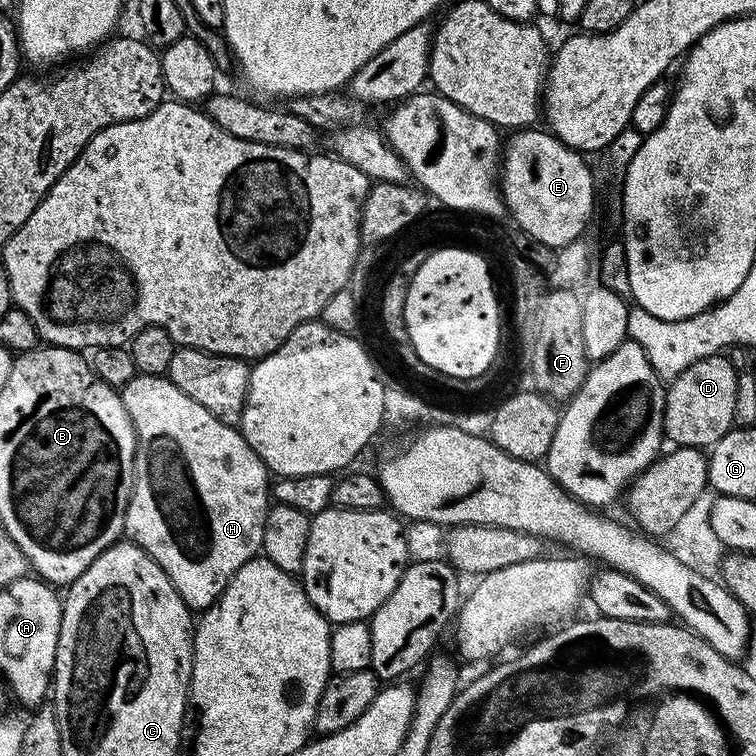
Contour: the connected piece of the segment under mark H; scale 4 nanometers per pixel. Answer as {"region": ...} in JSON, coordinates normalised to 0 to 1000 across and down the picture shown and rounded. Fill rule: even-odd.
{"region":[[[181,495],[173,505],[164,509],[159,525],[167,537],[167,548],[172,548],[180,570],[180,636],[175,644],[175,657],[164,687],[164,709],[188,728],[193,728],[193,733],[198,733],[198,738],[204,738],[204,743],[209,743],[209,749],[214,749],[214,754],[220,754],[220,765],[225,765],[225,770],[235,780],[235,786],[243,792],[249,804],[255,807],[276,804],[279,799],[291,792],[291,787],[299,780],[307,761],[325,743],[340,739],[341,731],[349,724],[347,706],[352,680],[357,671],[356,622],[347,611],[347,606],[341,606],[341,601],[336,601],[336,595],[317,573],[316,565],[283,553],[283,548],[278,548],[278,542],[262,537],[262,532],[257,532],[257,526],[241,521],[241,516],[235,516],[235,511],[230,511],[230,505],[225,505],[221,496],[187,497]]]}

